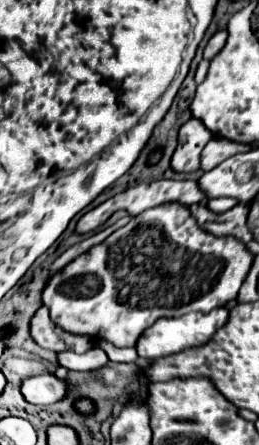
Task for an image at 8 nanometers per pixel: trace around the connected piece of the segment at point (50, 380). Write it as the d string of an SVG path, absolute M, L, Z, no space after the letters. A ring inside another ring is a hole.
M47 373L31 375L21 385L23 397L33 405L51 405L63 399L65 389L67 389L65 381L57 379L55 375L47 375Z

